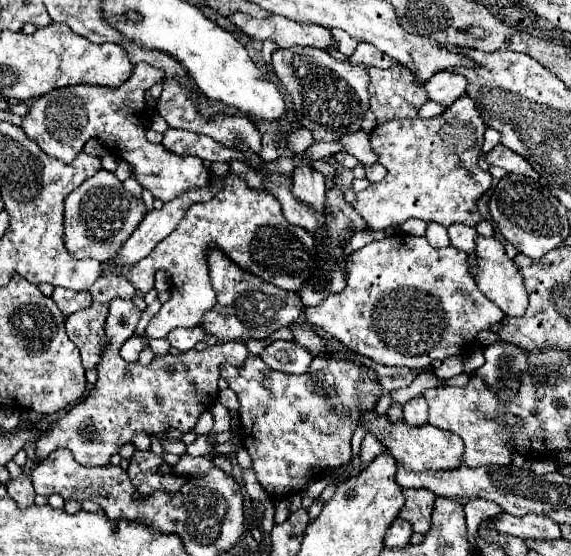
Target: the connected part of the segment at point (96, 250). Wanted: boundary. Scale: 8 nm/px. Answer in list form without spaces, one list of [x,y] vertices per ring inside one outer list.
[[[99,170],[65,198],[65,248],[77,260],[111,260],[115,258],[115,252],[119,252],[123,240],[135,230],[135,224],[143,220],[143,214],[147,214],[143,200],[127,192],[113,172]]]

